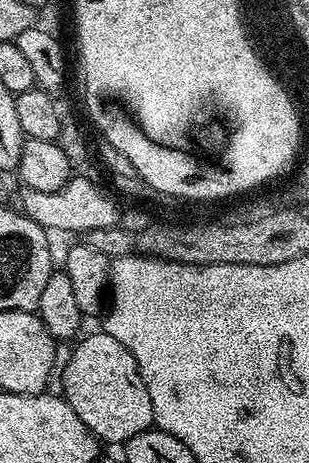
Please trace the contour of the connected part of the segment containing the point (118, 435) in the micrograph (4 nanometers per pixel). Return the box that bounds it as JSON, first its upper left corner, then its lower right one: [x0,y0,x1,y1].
[62,329,153,445]

